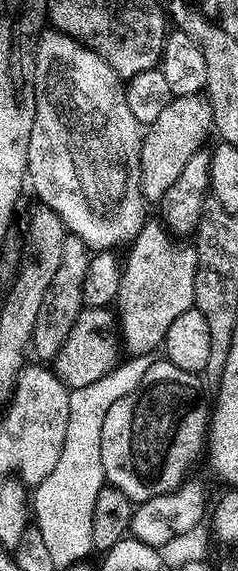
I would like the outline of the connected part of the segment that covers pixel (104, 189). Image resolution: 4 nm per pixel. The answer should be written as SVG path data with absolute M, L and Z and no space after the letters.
M53 28L47 29L39 37L34 52L34 99L36 100L36 116L32 120L32 136L28 140L28 160L26 161L26 176L28 186L34 189L34 194L41 205L52 208L60 216L60 220L66 225L67 231L74 234L80 240L84 240L86 245L99 250L114 250L118 245L129 244L140 232L140 228L148 220L147 203L142 196L140 184L140 148L142 147L142 135L144 127L141 122L132 116L128 109L126 99L126 87L123 79L119 78L118 73L111 68L96 52L89 50L85 44L78 41L73 34L65 33Z

